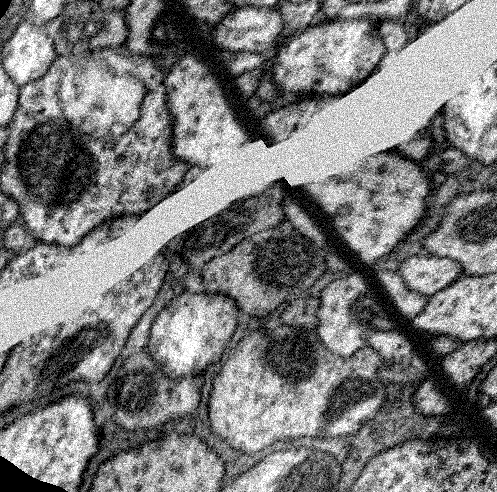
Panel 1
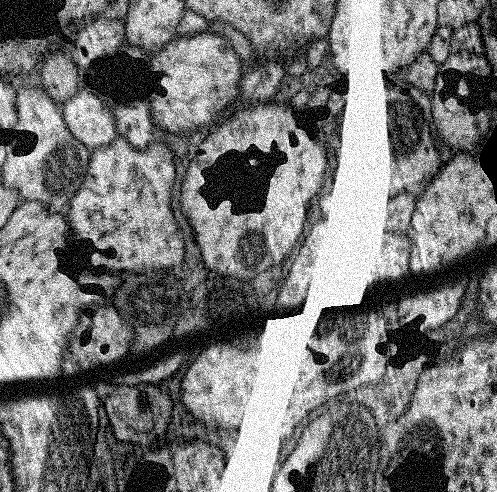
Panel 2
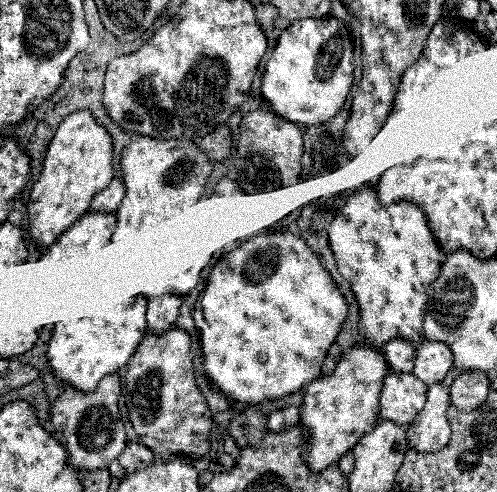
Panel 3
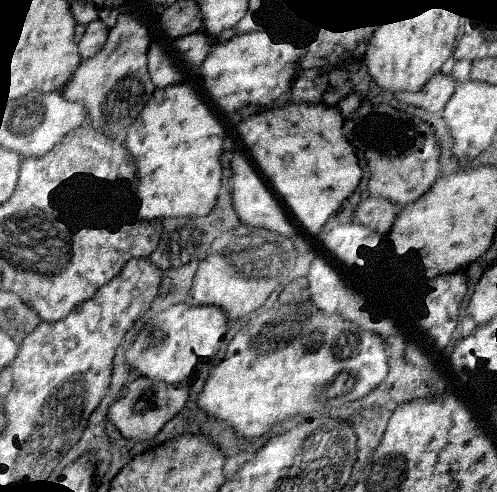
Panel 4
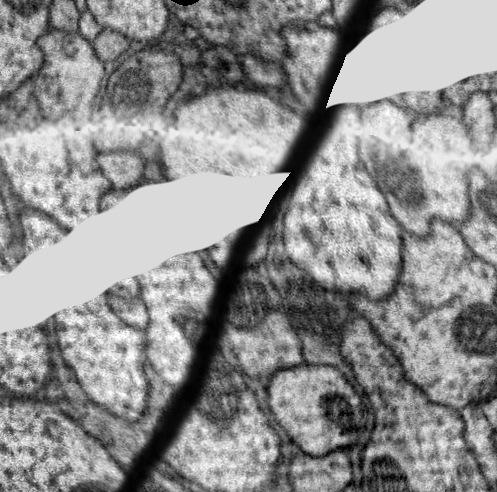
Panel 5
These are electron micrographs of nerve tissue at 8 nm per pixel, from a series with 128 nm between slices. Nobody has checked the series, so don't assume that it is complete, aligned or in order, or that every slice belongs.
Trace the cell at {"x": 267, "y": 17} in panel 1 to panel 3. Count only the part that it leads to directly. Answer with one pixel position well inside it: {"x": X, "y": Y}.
{"x": 402, "y": 396}

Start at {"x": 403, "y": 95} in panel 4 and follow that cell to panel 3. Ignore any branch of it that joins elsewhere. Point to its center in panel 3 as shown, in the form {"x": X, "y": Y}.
{"x": 135, "y": 456}

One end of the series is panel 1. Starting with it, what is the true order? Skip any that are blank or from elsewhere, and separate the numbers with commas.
1, 4, 2, 5, 3

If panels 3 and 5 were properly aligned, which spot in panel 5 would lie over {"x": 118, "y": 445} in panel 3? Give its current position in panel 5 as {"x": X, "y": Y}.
{"x": 97, "y": 64}

